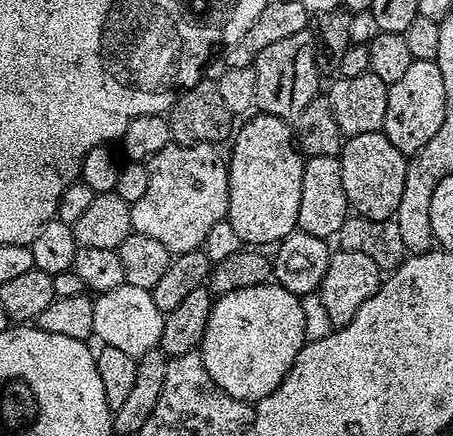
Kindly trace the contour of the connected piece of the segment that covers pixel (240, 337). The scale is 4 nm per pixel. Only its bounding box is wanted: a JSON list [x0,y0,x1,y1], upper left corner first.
[201,282,307,402]

